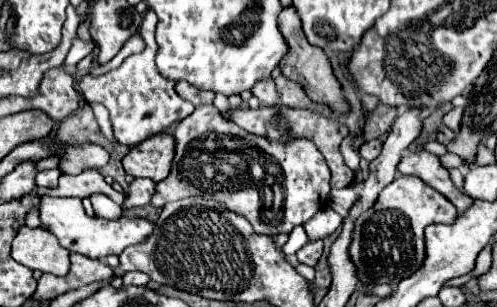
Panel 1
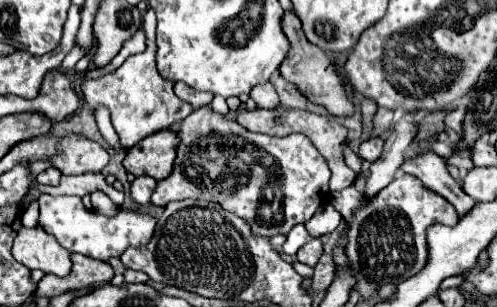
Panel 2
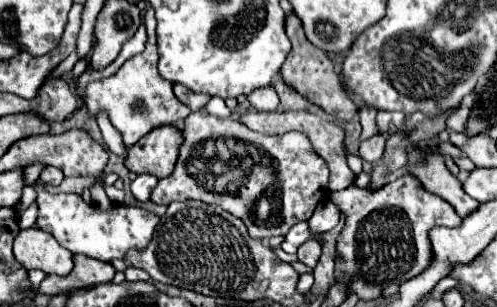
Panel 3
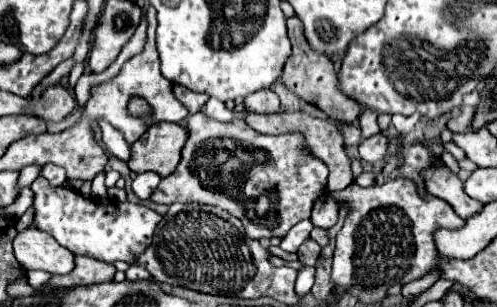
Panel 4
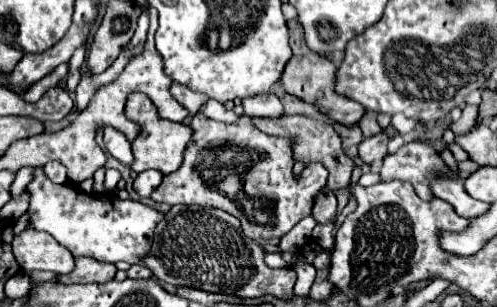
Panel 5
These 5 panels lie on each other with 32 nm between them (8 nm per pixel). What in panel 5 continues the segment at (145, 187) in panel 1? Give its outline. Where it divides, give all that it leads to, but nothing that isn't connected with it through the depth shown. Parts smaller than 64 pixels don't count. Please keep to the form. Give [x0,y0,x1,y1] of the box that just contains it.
[134,170,162,196]

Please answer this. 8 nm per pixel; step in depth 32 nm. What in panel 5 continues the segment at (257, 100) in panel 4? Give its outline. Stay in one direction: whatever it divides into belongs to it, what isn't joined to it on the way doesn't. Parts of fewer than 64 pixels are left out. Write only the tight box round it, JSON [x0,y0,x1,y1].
[242,92,282,118]

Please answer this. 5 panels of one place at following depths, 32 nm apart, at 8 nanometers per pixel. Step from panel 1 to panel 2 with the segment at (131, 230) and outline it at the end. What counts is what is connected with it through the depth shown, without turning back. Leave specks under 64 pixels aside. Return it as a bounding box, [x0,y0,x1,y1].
[38,194,156,260]

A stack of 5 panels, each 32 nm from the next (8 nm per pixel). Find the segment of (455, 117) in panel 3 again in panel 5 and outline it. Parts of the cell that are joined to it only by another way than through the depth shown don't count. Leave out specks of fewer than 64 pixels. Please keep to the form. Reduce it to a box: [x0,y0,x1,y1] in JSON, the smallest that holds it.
[450,104,478,136]

